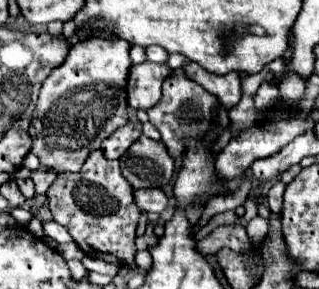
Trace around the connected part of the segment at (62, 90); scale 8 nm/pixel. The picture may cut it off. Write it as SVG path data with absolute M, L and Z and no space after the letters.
M88 39L88 43L76 43L70 49L62 67L54 69L50 77L42 83L38 103L34 109L34 119L30 123L28 133L32 137L30 153L34 153L40 159L40 165L44 169L54 169L56 173L80 171L88 155L100 149L100 143L110 133L114 133L114 129L128 123L124 85L126 85L128 71L132 67L132 61L128 57L130 49L132 47L128 47L128 43L124 43L122 39L116 39L116 43L108 43L104 39Z

